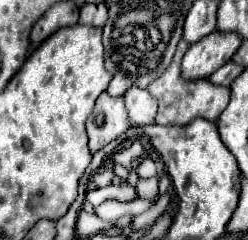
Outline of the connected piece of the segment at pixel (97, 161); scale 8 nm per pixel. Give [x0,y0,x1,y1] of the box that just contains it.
[85,141,115,177]

